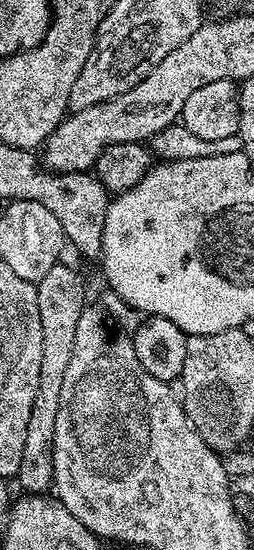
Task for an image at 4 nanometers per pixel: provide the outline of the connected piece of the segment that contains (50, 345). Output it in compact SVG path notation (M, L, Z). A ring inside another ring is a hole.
M59 263L40 279L38 302L40 303L40 383L36 387L36 400L32 403L32 416L28 419L28 435L24 435L24 459L20 459L20 471L16 484L26 495L46 495L54 483L54 432L56 411L60 411L60 387L64 387L64 374L68 372L68 359L72 359L72 343L76 339L76 322L88 308L86 285L82 277L70 265Z

